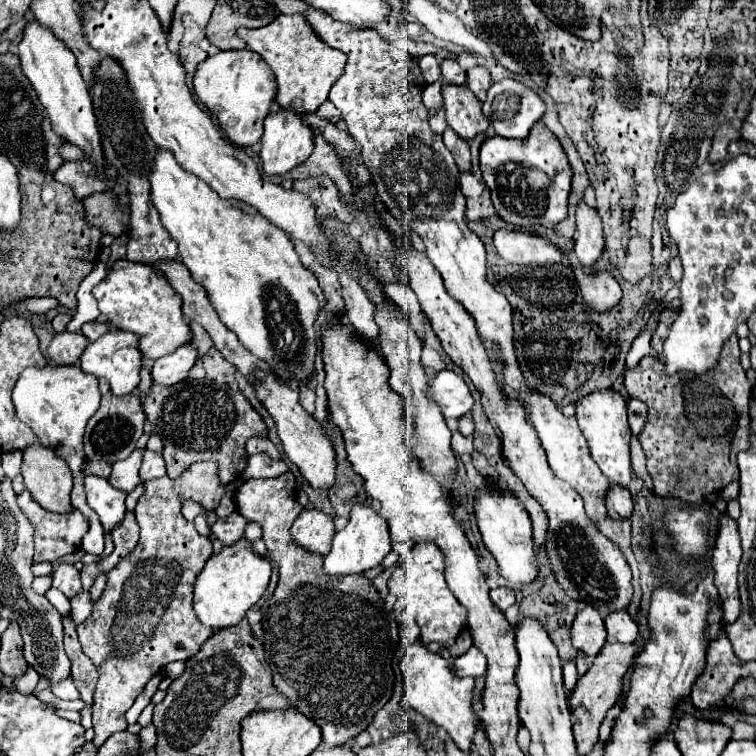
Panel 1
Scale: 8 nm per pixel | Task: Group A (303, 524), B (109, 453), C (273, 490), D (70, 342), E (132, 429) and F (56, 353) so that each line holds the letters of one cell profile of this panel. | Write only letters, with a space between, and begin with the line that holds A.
A
B E
C
D F

